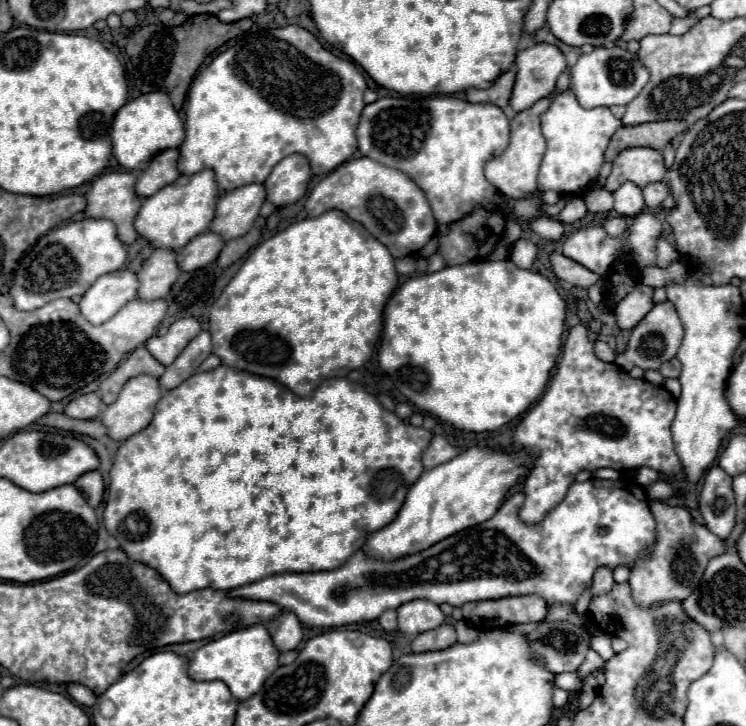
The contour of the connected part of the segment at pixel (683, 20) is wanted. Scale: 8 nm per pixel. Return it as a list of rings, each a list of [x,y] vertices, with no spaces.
[[[686,15],[686,17],[676,17],[676,19],[672,19],[672,29],[670,29],[670,33],[672,35],[684,35],[686,31],[690,31],[694,25],[698,23],[698,19],[694,17],[694,15]]]

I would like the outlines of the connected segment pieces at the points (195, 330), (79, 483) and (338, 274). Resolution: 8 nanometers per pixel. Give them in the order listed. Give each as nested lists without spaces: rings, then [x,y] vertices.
[[[194,317],[178,319],[170,325],[168,333],[162,337],[152,337],[146,343],[146,349],[152,353],[154,359],[158,359],[162,365],[170,365],[182,349],[200,333],[200,323]]]
[[[100,471],[84,473],[82,477],[76,479],[74,485],[84,493],[86,501],[88,501],[92,507],[98,507],[98,505],[102,503],[102,497],[104,497],[104,481],[102,481]]]
[[[332,209],[320,217],[302,219],[256,245],[212,305],[212,353],[228,367],[276,379],[300,397],[310,395],[324,379],[346,377],[370,359],[383,328],[386,301],[397,287],[390,251],[344,211]]]

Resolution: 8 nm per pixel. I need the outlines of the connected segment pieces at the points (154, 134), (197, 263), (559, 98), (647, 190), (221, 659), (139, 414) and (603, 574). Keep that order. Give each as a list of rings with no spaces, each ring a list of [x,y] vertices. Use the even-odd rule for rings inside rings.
[[[146,93],[128,101],[114,117],[112,125],[112,153],[128,171],[142,171],[146,163],[160,151],[180,147],[184,141],[184,123],[178,117],[166,93]]]
[[[206,231],[206,233],[194,237],[184,249],[178,251],[180,269],[192,271],[192,269],[206,267],[208,263],[212,263],[218,257],[222,245],[224,245],[224,241],[214,231]]]
[[[570,89],[558,93],[550,109],[540,119],[548,149],[540,165],[538,187],[542,191],[556,191],[560,195],[582,193],[598,179],[600,169],[604,165],[604,151],[608,147],[608,141],[614,135],[614,131],[622,125],[622,121],[616,119],[608,107],[580,107]]]
[[[656,181],[644,187],[644,197],[646,197],[646,207],[660,207],[660,203],[666,199],[666,195],[670,193],[668,183],[666,181]]]
[[[258,623],[258,625],[246,627],[246,629],[226,633],[218,639],[212,639],[204,647],[200,647],[194,655],[190,655],[188,675],[194,681],[220,679],[228,685],[230,693],[238,701],[244,701],[250,695],[254,695],[256,691],[260,691],[260,687],[264,685],[264,679],[268,679],[268,675],[272,675],[272,671],[276,671],[276,667],[280,667],[278,657],[280,657],[280,651],[276,651],[272,637],[268,635],[268,629],[262,623]]]
[[[138,375],[130,379],[122,387],[118,399],[102,411],[100,421],[108,427],[112,439],[124,441],[148,427],[152,411],[164,395],[166,391],[160,387],[158,377]]]
[[[598,567],[596,573],[594,573],[594,579],[592,579],[592,593],[594,595],[602,595],[602,593],[608,593],[612,589],[612,569],[610,567]]]

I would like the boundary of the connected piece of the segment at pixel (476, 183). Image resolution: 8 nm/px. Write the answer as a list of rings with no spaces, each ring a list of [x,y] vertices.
[[[454,95],[382,97],[364,107],[356,129],[358,151],[408,173],[426,193],[438,223],[452,223],[476,207],[498,211],[500,191],[484,177],[484,165],[508,147],[510,123],[492,103],[468,103]]]

